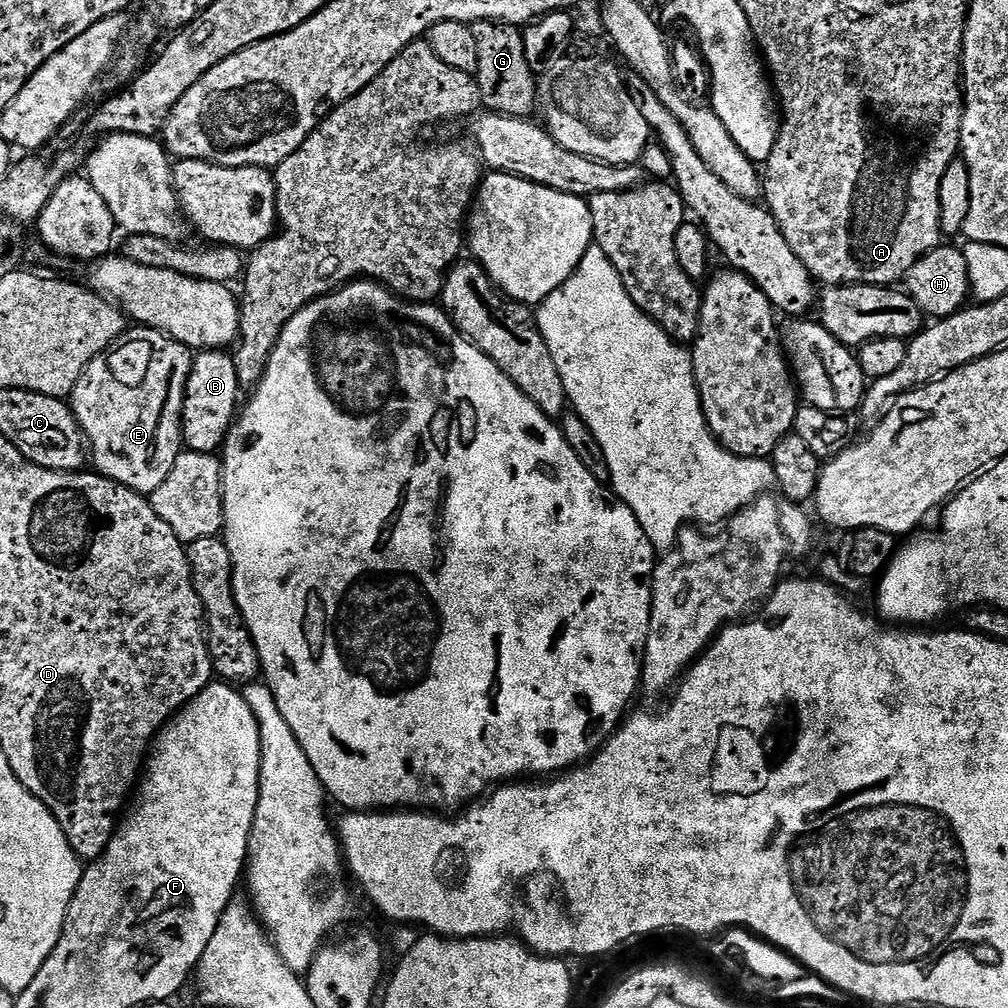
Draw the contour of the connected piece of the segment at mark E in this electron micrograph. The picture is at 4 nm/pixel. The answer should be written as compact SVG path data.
M136 326L124 335L102 356L96 356L74 386L70 407L80 429L84 431L90 460L95 471L108 480L118 482L141 494L151 494L166 482L176 459L182 451L180 415L184 409L184 391L192 372L193 353L184 344L154 328Z

